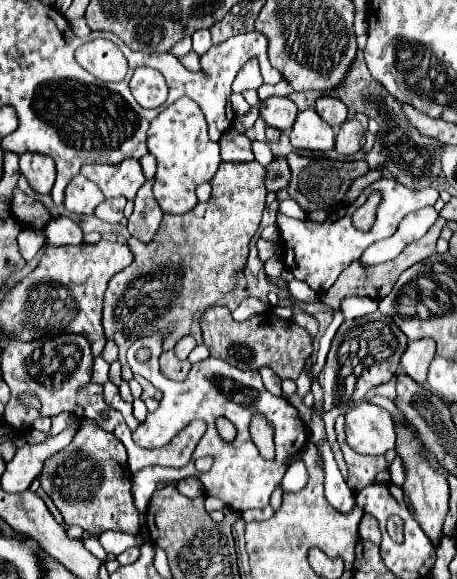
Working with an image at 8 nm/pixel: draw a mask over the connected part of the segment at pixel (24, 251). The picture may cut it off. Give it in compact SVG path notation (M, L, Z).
M25 228L17 236L17 244L19 244L19 254L29 262L37 254L37 250L41 250L41 246L45 244L45 232L35 228Z

